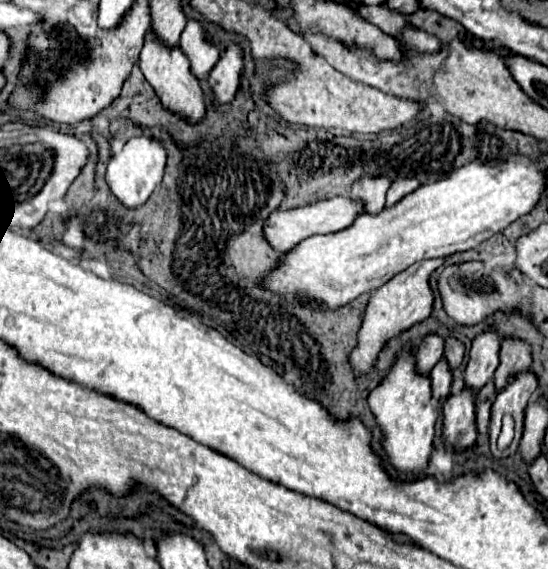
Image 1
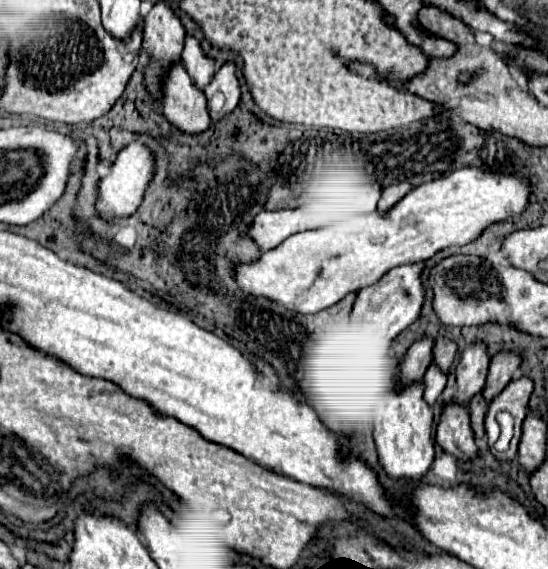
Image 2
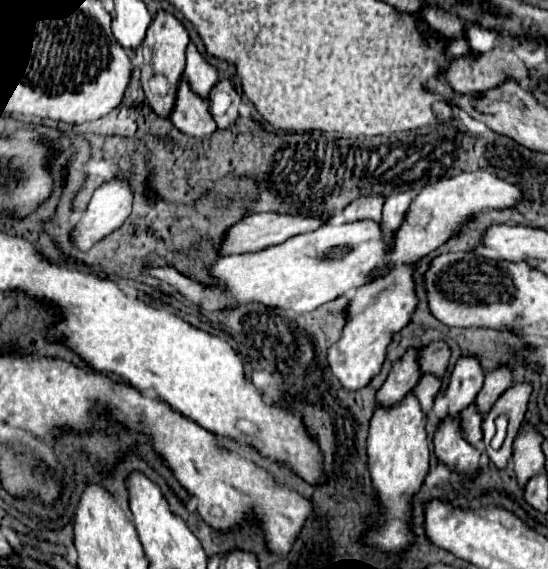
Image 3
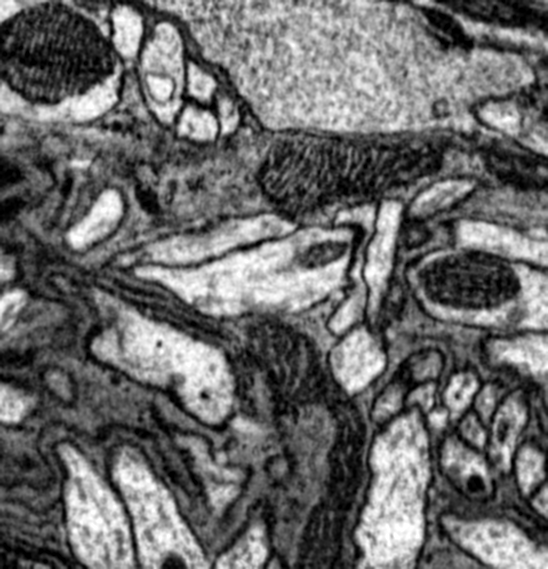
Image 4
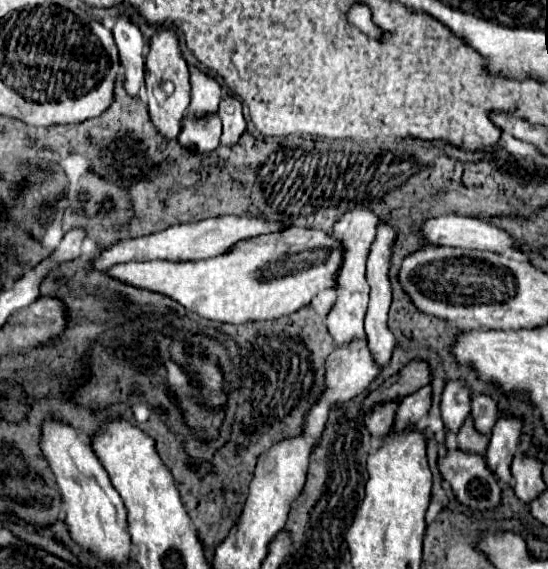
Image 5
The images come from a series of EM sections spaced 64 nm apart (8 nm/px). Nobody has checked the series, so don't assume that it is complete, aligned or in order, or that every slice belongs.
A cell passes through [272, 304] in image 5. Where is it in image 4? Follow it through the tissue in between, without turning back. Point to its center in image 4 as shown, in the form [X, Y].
[285, 276]

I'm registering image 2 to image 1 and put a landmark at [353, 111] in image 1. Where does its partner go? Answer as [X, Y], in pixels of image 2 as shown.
[353, 108]

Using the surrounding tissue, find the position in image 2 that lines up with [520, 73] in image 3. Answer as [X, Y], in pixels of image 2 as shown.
[519, 72]

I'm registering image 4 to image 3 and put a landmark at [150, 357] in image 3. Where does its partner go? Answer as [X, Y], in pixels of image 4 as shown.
[148, 359]

